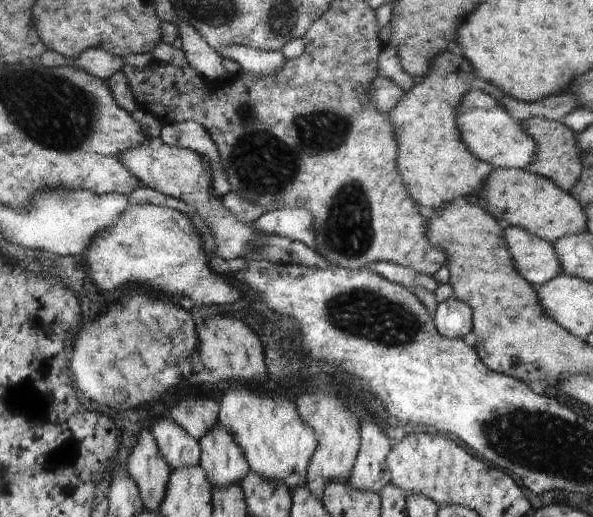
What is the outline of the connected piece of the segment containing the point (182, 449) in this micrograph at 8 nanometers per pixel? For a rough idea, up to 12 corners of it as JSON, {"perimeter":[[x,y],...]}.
{"perimeter":[[173,416],[152,430],[173,470],[202,462],[202,441]]}

